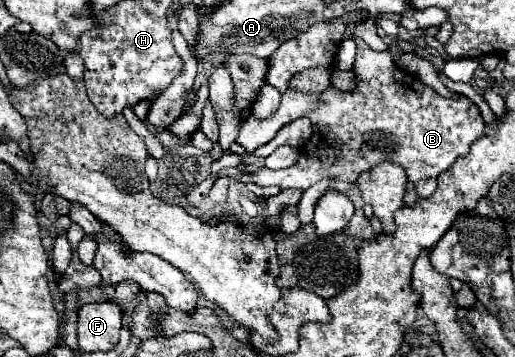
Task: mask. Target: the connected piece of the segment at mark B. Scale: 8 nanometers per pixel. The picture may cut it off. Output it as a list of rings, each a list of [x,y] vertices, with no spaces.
[[[359,38],[355,42],[355,92],[337,92],[333,88],[327,88],[323,94],[305,94],[287,90],[281,98],[279,110],[265,120],[257,120],[255,116],[249,116],[247,120],[241,118],[241,114],[237,114],[237,108],[233,106],[233,78],[229,70],[225,68],[225,64],[213,70],[213,74],[209,76],[209,100],[217,116],[221,148],[227,150],[229,142],[237,140],[243,148],[247,148],[247,152],[253,152],[255,148],[269,142],[283,124],[293,122],[295,118],[307,116],[311,118],[313,125],[313,136],[303,146],[303,152],[293,166],[280,170],[263,166],[251,174],[242,175],[237,181],[259,186],[279,186],[281,190],[307,190],[309,186],[325,178],[353,182],[361,172],[373,170],[379,162],[389,160],[401,164],[409,182],[415,186],[417,196],[427,198],[437,186],[437,176],[445,172],[459,156],[467,154],[471,144],[477,142],[481,134],[485,134],[487,124],[483,122],[479,108],[469,98],[443,98],[433,88],[421,84],[419,78],[397,67],[389,51],[371,50]]]

